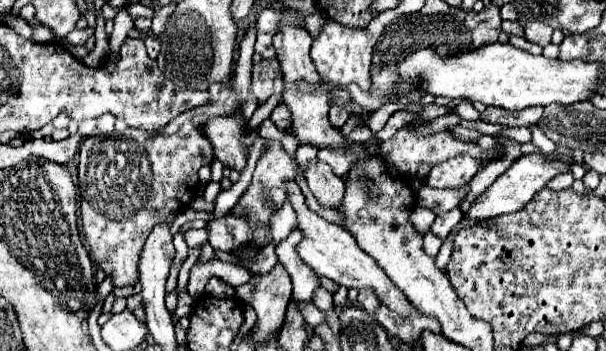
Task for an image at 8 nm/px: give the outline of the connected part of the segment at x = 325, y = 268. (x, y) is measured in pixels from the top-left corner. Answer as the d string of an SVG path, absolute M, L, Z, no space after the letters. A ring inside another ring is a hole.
M295 181L287 183L287 193L289 193L289 201L297 213L297 227L303 231L303 243L299 243L299 257L321 277L329 277L335 283L347 287L347 289L373 289L373 293L377 295L377 299L389 307L391 311L399 313L399 315L411 315L417 309L409 303L409 299L399 291L399 287L395 287L395 283L385 275L385 271L377 265L377 261L367 255L355 241L355 237L347 231L341 229L335 223L325 221L323 217L319 217L317 213L313 213L307 203L305 197L299 189L299 185Z

